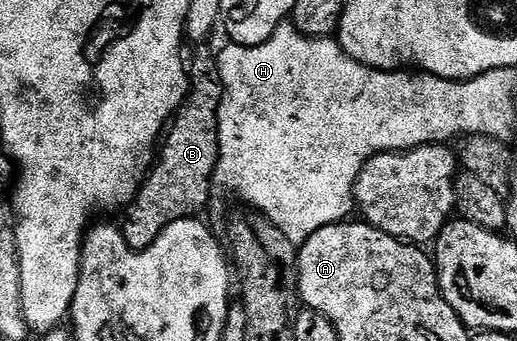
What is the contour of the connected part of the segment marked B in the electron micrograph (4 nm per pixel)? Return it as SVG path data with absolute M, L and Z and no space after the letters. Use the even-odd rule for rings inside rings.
M202 52L189 65L190 90L178 107L160 151L134 201L125 209L126 221L121 221L122 237L135 252L153 248L169 230L170 224L186 220L206 208L210 192L215 191L214 172L220 154L220 104L222 82L218 61Z

